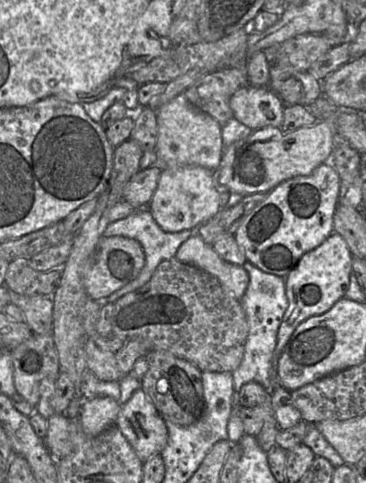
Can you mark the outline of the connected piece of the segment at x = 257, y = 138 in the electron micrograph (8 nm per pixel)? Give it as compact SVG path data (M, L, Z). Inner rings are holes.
M336 116L293 131L267 126L225 147L220 163L220 181L232 192L254 194L270 192L280 183L312 173L330 158L336 131Z

